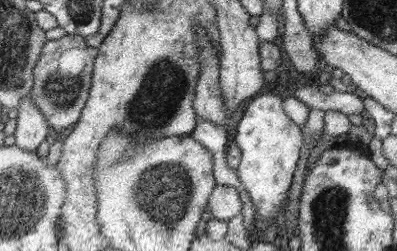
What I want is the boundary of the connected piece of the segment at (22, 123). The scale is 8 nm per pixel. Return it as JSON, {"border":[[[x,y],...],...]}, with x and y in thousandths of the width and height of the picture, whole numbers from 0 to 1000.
{"border":[[[83,371],[71,375],[48,426],[40,574],[71,602],[93,606],[116,550],[139,538],[136,506],[83,390]]]}

